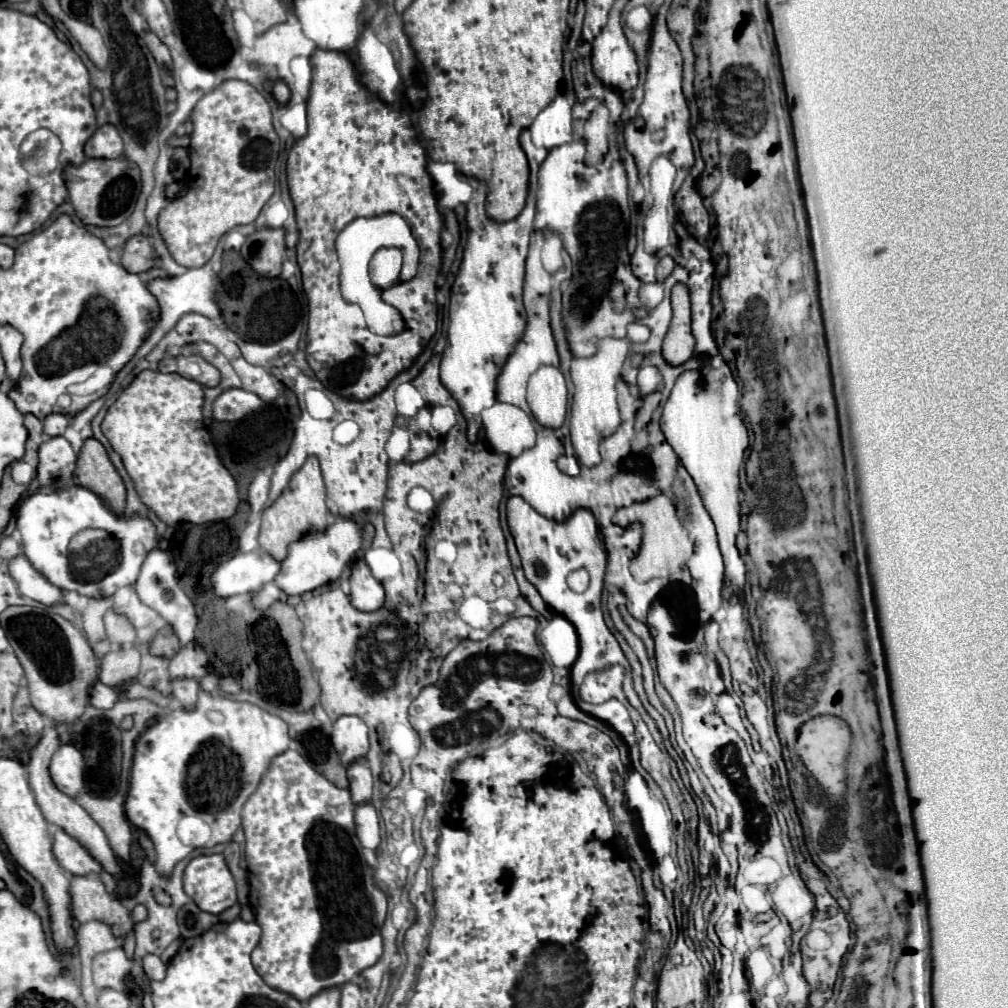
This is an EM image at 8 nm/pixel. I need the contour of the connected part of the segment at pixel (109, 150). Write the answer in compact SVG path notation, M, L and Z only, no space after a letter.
M111 123L97 127L93 137L85 143L85 155L97 159L117 159L123 155L123 139Z

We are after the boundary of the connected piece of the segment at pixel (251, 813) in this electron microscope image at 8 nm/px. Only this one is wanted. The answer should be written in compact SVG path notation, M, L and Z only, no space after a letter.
M293 751L273 761L241 811L245 861L249 865L249 907L263 931L259 945L251 953L251 961L269 987L285 991L301 1003L323 989L349 983L357 973L375 965L383 953L381 927L387 917L387 897L375 885L371 869L363 859L363 847L355 835L353 811L351 793L329 783L321 773L311 769L307 759L297 759Z

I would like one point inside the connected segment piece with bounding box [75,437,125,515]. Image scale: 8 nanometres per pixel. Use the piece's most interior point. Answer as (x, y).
(95, 471)

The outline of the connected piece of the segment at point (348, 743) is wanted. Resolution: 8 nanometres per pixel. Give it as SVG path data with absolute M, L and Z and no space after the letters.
M343 715L333 725L331 743L343 765L355 763L357 759L363 761L369 751L367 725L355 715Z

